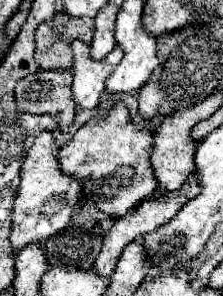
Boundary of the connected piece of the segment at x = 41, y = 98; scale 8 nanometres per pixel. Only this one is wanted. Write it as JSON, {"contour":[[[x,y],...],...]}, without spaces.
{"contour":[[[38,70],[36,74],[30,74],[18,82],[16,102],[24,112],[62,114],[60,130],[66,132],[76,112],[76,102],[70,88],[70,70]]]}

